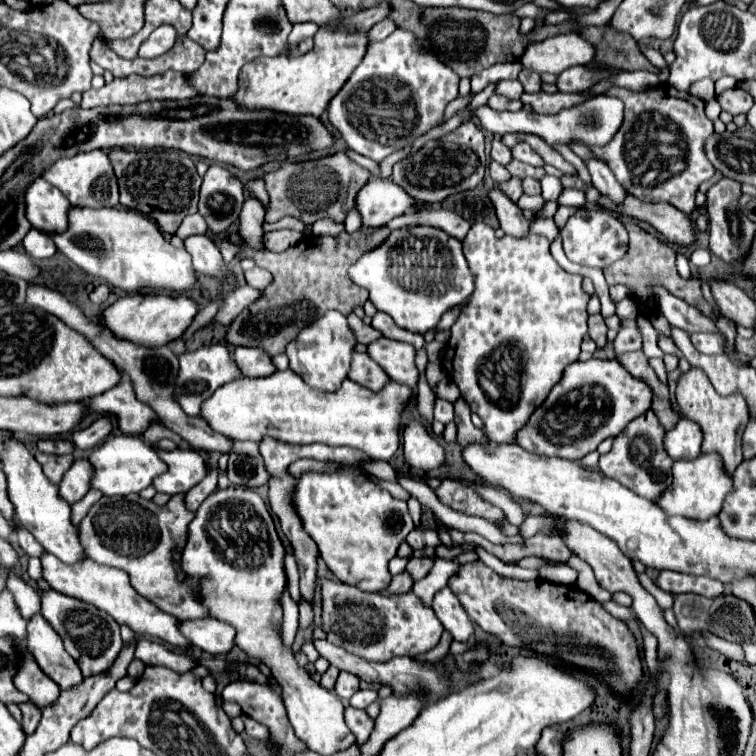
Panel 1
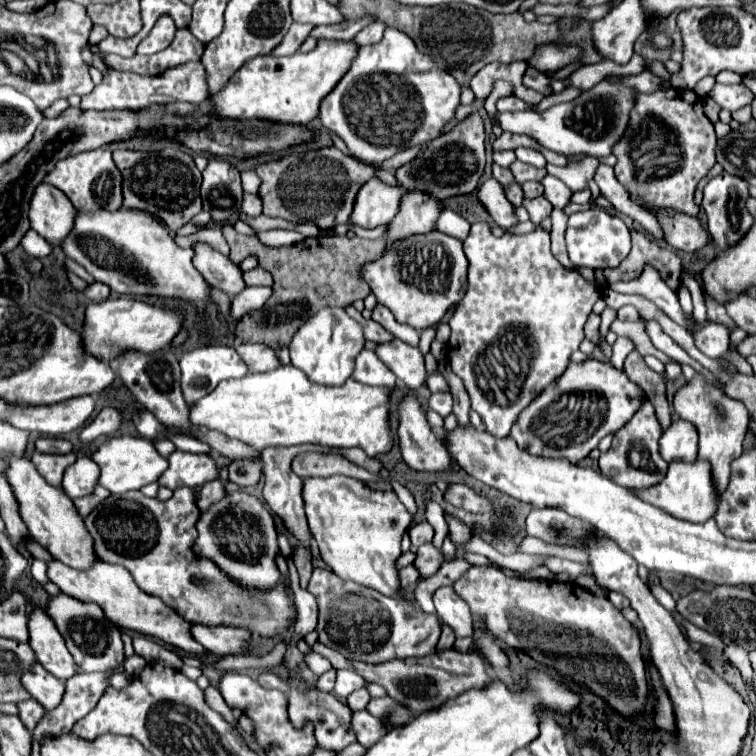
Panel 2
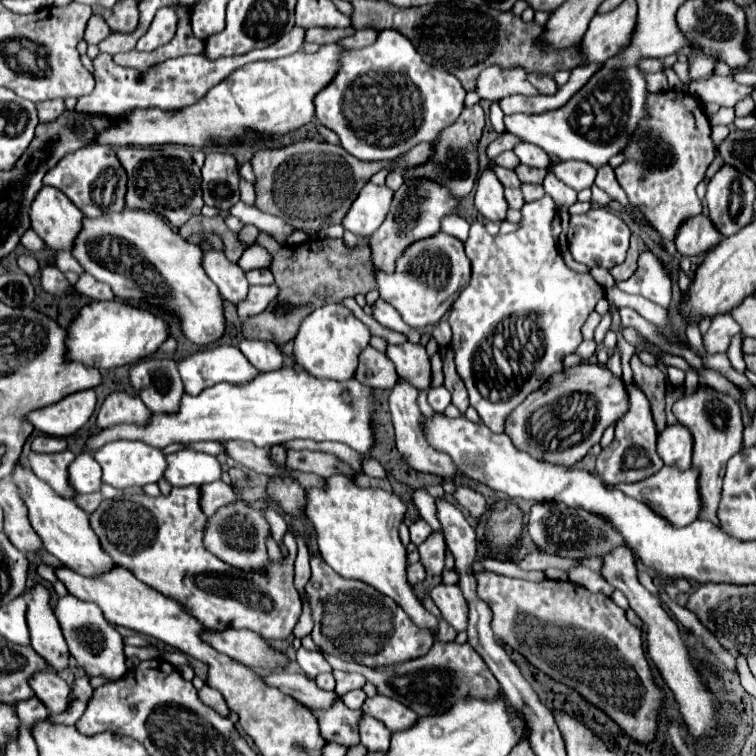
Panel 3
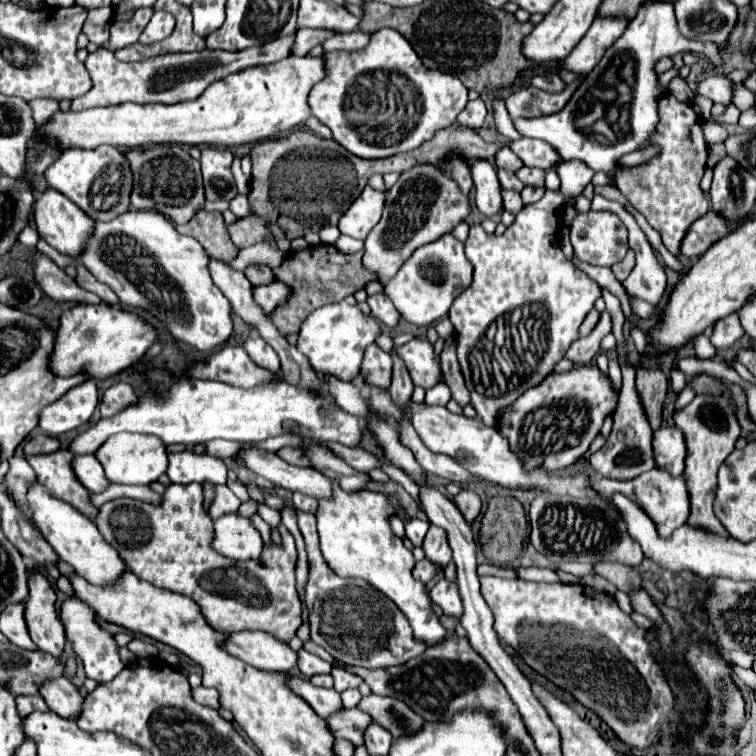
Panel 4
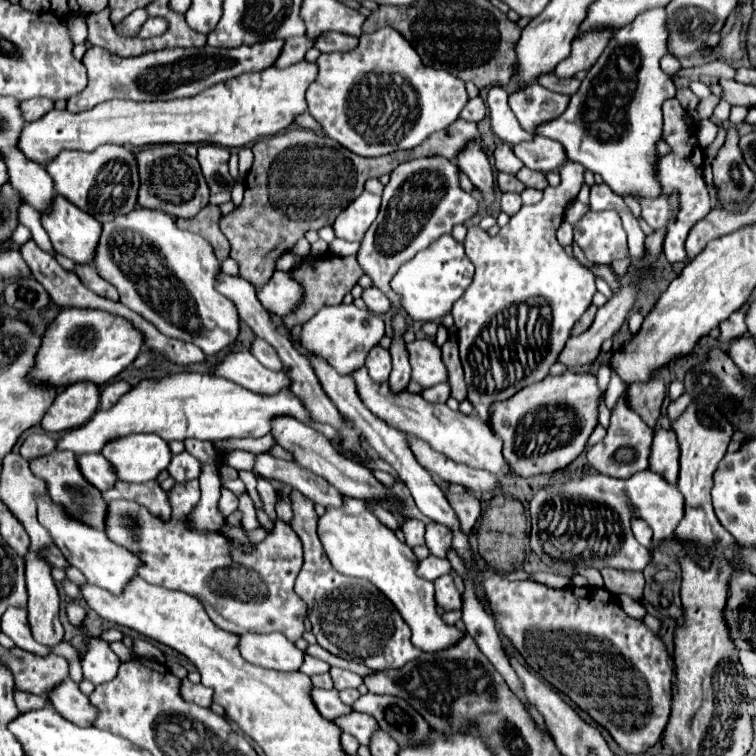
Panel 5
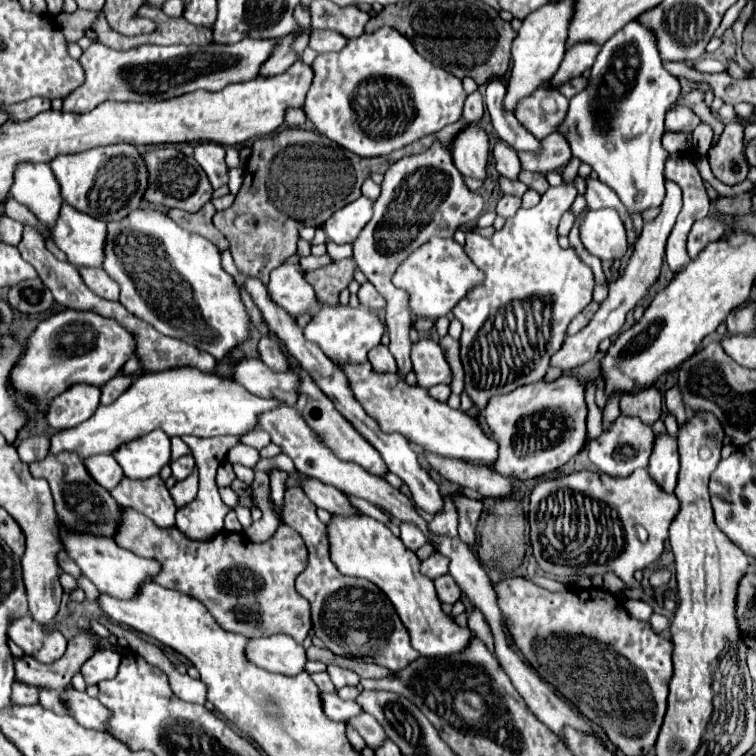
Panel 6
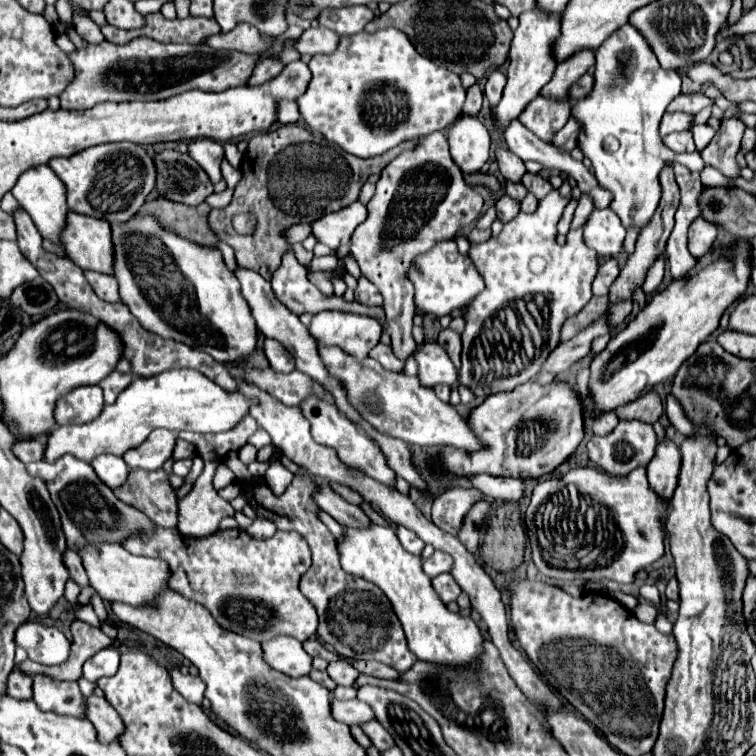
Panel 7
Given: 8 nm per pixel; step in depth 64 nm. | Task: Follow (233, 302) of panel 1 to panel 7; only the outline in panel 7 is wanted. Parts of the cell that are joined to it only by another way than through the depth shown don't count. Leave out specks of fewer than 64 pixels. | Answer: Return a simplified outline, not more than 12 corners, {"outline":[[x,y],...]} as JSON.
{"outline":[[288,252],[272,274],[276,298],[296,316],[344,310],[378,318],[382,308],[324,296]]}

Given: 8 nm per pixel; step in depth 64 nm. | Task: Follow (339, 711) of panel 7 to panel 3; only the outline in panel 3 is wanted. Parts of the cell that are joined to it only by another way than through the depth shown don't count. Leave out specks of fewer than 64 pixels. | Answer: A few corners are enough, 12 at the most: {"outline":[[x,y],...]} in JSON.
{"outline":[[286,670],[264,682],[310,708],[328,708],[334,692],[316,688],[304,674]]}

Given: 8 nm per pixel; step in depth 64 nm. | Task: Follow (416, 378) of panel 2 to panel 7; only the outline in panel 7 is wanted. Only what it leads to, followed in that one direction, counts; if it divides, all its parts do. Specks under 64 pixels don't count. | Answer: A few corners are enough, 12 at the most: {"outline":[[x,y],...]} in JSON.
{"outline":[[438,342],[414,350],[420,384],[452,386],[456,368]]}

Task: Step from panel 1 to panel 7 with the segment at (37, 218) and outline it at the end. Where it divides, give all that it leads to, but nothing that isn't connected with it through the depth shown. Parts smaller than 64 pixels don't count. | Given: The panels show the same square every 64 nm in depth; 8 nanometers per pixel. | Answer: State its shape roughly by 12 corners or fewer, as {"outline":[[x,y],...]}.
{"outline":[[68,212],[60,242],[82,270],[112,274],[110,224]]}

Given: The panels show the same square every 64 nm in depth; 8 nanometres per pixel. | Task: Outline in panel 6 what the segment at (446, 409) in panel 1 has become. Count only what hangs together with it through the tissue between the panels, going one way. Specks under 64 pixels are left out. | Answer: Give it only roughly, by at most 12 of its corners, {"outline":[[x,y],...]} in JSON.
{"outline":[[448,384],[432,386],[428,390],[434,400],[446,402],[450,396]]}

